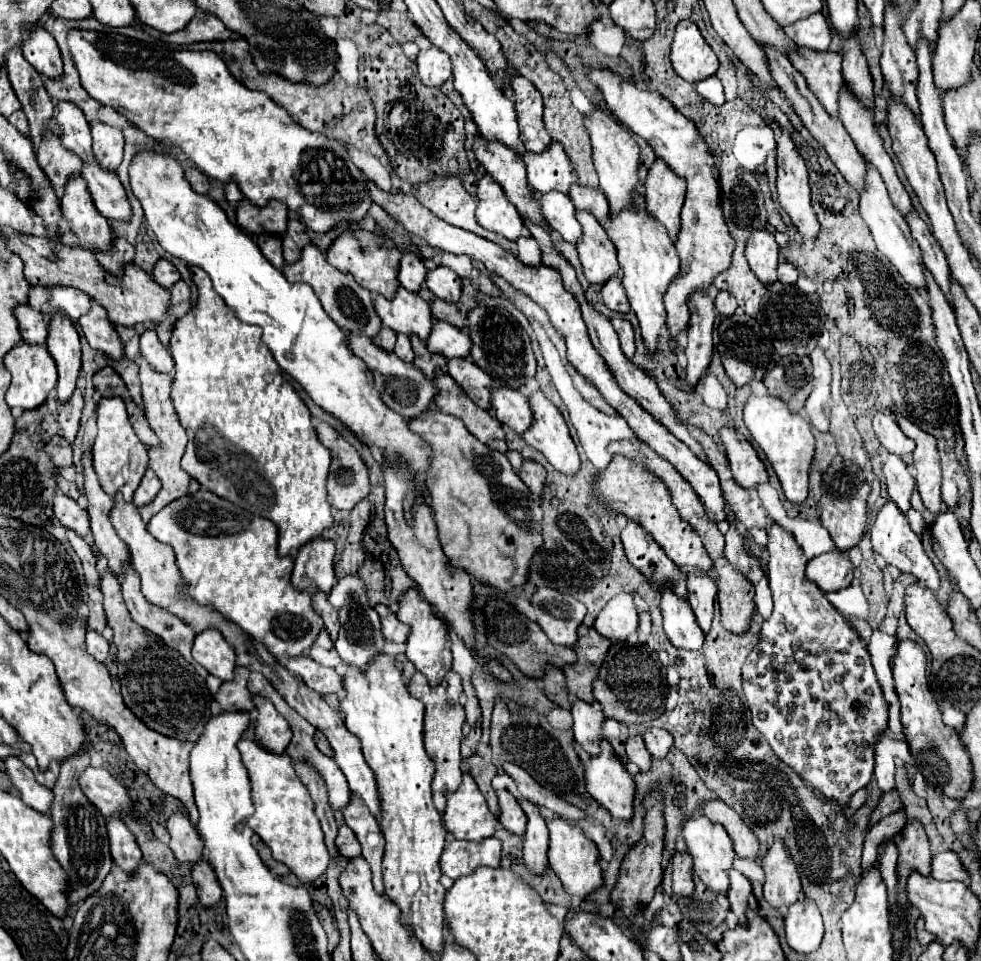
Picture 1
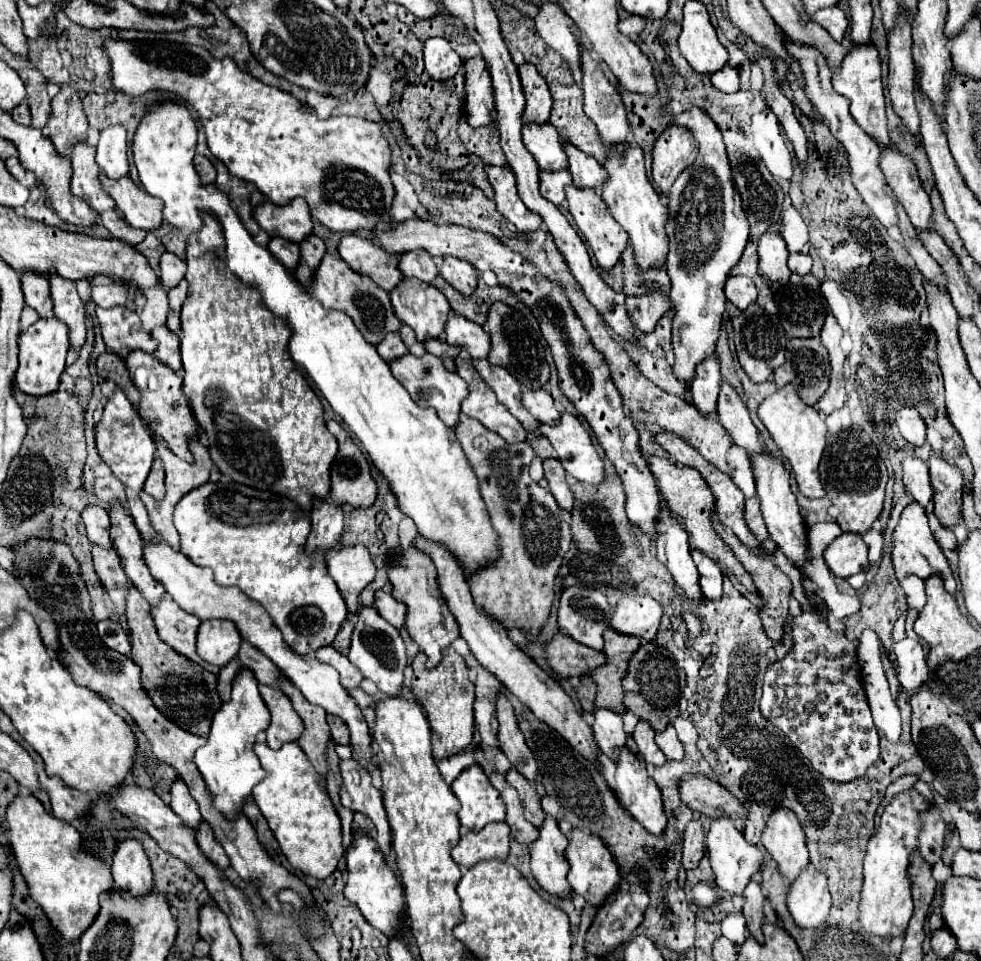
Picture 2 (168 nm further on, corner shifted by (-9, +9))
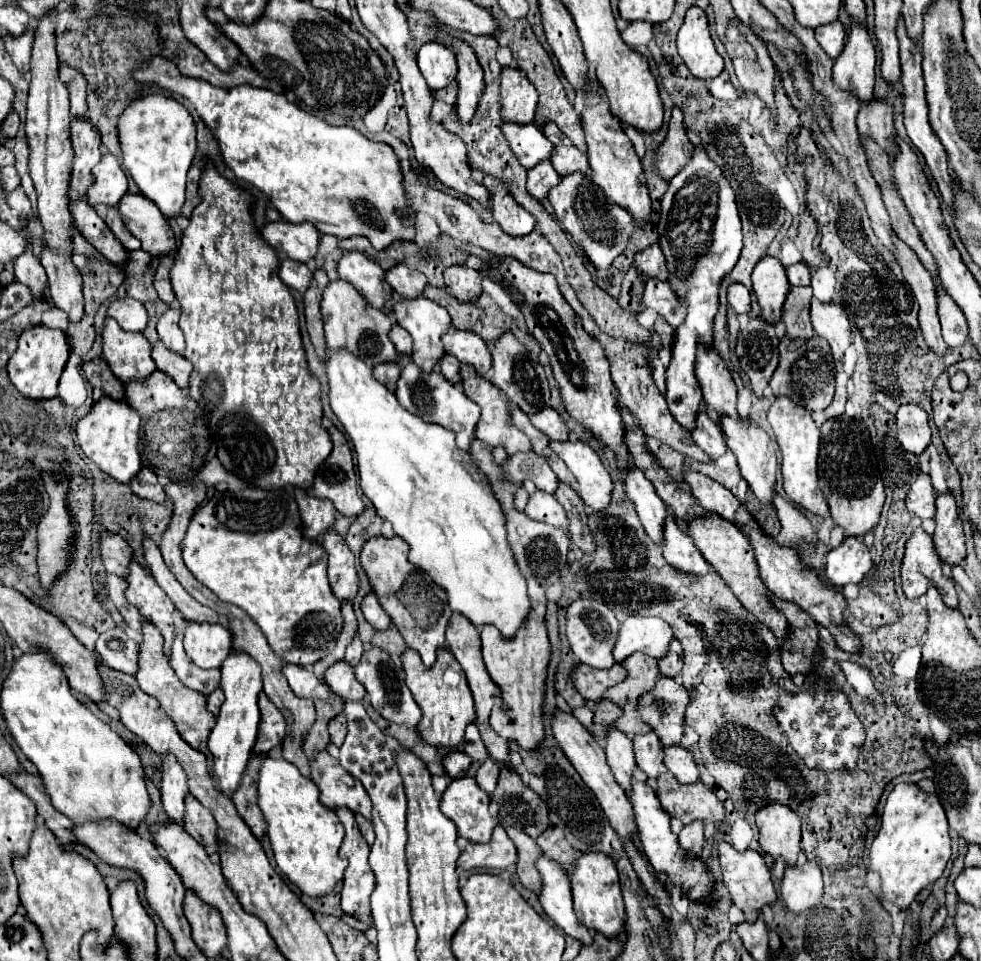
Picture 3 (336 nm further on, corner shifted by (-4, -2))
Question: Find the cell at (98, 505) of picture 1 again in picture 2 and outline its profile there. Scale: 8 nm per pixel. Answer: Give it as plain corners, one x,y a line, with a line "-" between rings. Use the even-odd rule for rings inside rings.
119,501
111,503
109,515
111,515
111,541
113,541
115,551
121,557
121,567
123,567
125,575
143,593
143,597
149,601
149,605
157,607
165,597
165,589
157,579
151,577
151,573
145,565
143,541
141,541
141,535
135,527
133,519
125,513
125,509

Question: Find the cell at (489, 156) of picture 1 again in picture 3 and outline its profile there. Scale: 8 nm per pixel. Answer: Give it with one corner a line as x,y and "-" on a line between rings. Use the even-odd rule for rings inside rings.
440,32
438,40
446,42
454,50
454,54
458,58
458,74
456,74
458,102
456,102
456,114
458,114
458,120
462,124
466,124
466,122
472,120
472,116
474,116
474,112
478,108
480,96
484,92
482,66
478,64
474,50
466,42
458,40
456,36

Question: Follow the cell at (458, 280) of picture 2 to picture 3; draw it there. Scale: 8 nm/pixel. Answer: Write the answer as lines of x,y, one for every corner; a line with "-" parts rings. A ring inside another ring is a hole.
450,266
444,270
444,282
446,288
450,290
450,294
454,298
458,298
460,302
476,302
478,296
482,294
482,274
474,268
468,266

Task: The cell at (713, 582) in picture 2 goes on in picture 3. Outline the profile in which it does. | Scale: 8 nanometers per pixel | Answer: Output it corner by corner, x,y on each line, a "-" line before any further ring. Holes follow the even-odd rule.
672,514
666,518
666,524
664,524
662,552
664,552
666,562
682,574
702,578
702,574
710,572
710,564
702,558
692,538
688,538
688,534
682,528
678,528
676,518

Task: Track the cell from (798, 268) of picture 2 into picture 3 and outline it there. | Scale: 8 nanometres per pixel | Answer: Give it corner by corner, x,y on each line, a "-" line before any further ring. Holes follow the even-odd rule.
798,262
798,264
792,264
786,268
786,274
788,274
788,280
792,286
808,286
810,284
810,272
808,272
808,266

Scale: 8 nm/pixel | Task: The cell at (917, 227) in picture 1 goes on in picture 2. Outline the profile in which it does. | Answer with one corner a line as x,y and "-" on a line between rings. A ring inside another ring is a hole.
881,147
879,169
883,171
887,183
895,191
897,199
905,207
911,223
917,229
931,229
931,203
929,195
921,187
917,169
909,155
895,147

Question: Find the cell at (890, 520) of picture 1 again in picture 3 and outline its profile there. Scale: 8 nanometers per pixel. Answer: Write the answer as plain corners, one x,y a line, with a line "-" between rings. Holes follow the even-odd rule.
916,528
906,542
900,578
902,578
902,590
908,600
926,594
926,590
934,586
942,594
946,606
958,608
958,594
954,582
946,578
946,574
942,572
934,544
930,544
930,536
922,528

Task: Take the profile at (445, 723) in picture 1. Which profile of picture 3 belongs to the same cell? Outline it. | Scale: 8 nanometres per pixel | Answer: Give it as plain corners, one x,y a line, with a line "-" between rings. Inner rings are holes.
406,648
402,654
402,664
406,672
406,686
410,688
416,704
422,710
422,720
416,726
420,738
436,748
456,750
460,744
464,744
464,728
470,722
474,722
474,712
476,712
466,676
462,674
458,660
450,654
448,648
440,648
434,666
424,668
416,650

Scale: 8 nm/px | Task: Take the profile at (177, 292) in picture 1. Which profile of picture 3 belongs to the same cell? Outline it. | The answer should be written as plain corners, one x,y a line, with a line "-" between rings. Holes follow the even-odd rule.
170,306
158,320
158,336
166,348
184,354
184,334
178,326
178,320
180,320
180,308

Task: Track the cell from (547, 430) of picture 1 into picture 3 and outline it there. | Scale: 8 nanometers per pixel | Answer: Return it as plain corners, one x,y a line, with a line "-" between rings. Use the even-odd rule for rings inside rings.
582,440
550,442
550,448
566,462
576,478
576,492
592,510
602,510
610,504
612,480
600,462
598,454

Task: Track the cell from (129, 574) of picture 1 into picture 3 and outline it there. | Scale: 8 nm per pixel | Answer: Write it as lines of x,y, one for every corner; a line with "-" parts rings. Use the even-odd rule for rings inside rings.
184,620
184,624
176,626
174,630
174,644
168,654
168,662
184,686
208,696
214,690
214,686
220,684
220,670
202,670
186,656
182,648
182,636
184,636
186,624
188,620

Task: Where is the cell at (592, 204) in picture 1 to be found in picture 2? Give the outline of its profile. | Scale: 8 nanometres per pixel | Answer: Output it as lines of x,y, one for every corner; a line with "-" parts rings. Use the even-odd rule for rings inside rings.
561,139
561,141
563,141
563,149
567,153
569,171
573,175
573,185
599,189
597,185
603,185
603,179
607,179
607,171
603,169
603,165
599,165
595,159
591,159
587,153
577,149
569,141
565,141
565,139

